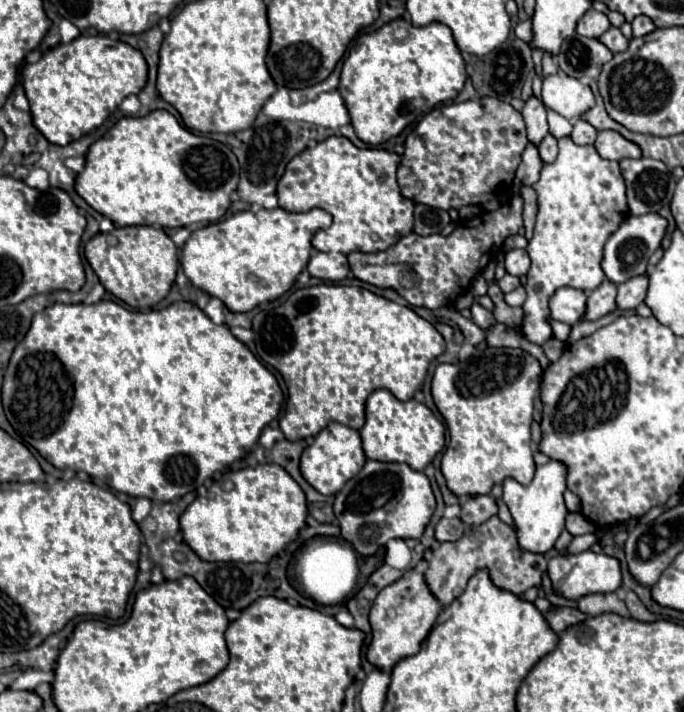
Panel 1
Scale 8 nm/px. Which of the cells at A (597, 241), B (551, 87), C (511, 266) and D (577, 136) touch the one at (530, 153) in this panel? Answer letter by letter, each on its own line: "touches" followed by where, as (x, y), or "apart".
A: touches (538, 176)
B: apart
C: apart
D: apart

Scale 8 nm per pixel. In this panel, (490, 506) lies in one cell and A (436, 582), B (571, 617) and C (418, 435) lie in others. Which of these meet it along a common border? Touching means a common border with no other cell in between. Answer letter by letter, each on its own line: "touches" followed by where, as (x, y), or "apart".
A: touches (482, 522)
B: apart
C: apart

